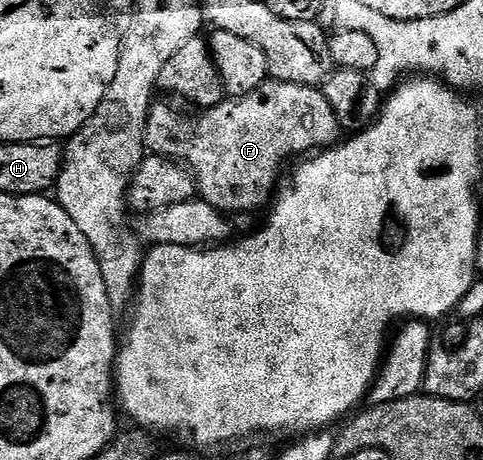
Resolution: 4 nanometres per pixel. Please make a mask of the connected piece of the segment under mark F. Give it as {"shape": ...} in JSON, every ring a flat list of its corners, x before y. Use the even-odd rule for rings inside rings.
{"shape":[[268,78,259,88,252,90,252,94,223,99,216,106,195,111,195,116,185,116,166,104,158,103,151,103,146,118,146,129,142,135,145,151,151,156,181,162,193,174,200,199,227,214,254,212,262,207,265,209,275,199,278,179,282,176,282,163,289,156,301,157,315,150,333,148,344,132,342,123,336,118,336,110,328,106,328,98,322,93,321,87,313,84,280,82]]}

